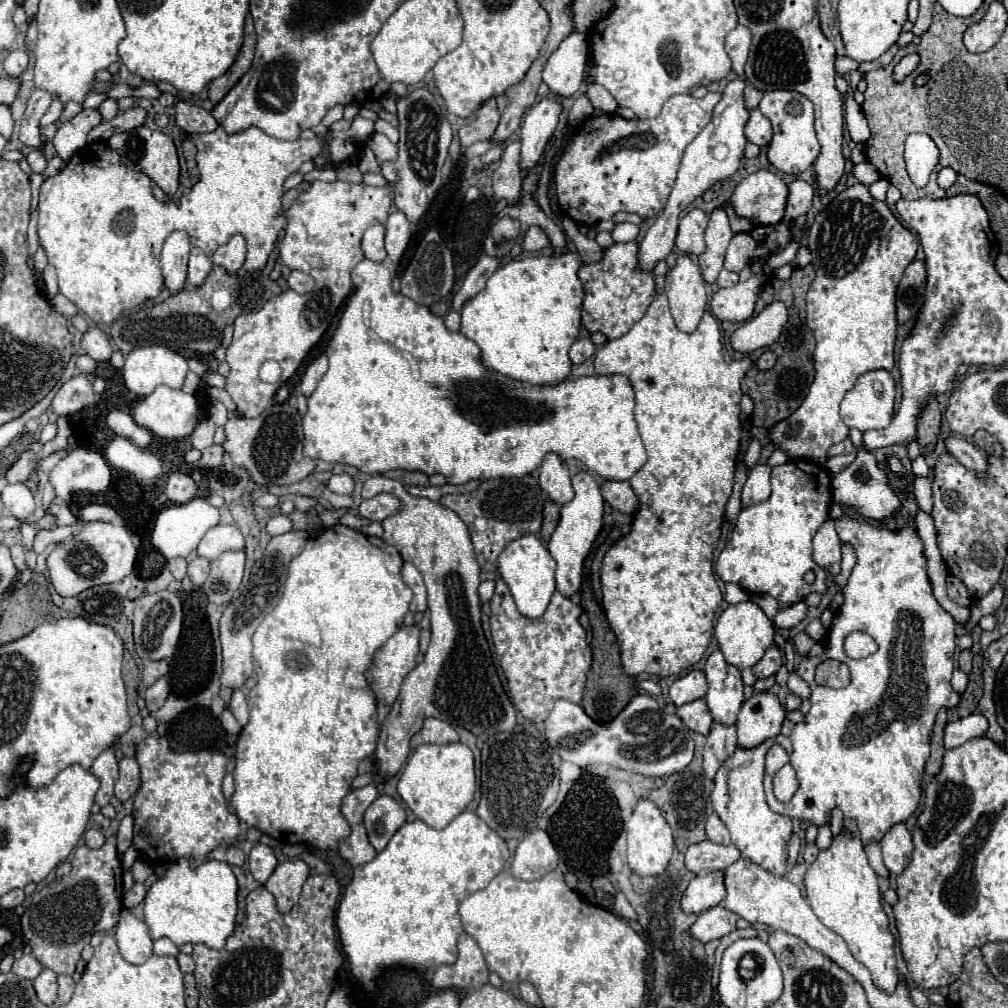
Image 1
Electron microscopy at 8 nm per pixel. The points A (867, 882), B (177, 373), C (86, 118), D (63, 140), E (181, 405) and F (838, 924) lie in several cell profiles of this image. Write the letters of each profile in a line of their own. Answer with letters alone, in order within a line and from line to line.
A F
B
C D
E

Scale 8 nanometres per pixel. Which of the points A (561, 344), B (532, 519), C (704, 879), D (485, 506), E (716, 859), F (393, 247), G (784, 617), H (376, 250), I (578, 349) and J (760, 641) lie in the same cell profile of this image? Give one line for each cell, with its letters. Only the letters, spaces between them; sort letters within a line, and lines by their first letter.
A
B D
C
E
F
G
H
I
J

